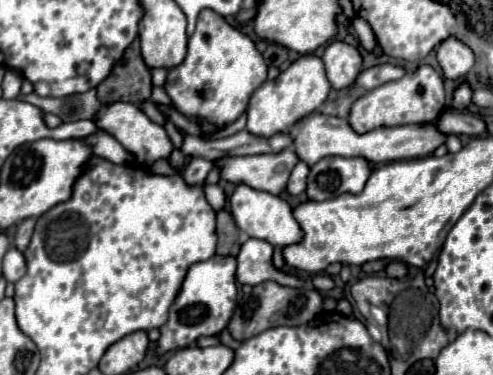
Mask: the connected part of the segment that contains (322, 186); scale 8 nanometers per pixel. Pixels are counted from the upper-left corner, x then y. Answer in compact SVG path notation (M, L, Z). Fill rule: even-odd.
M329 156L321 158L309 168L307 176L307 198L309 200L329 200L341 194L359 194L369 178L371 166L363 158L341 158Z

